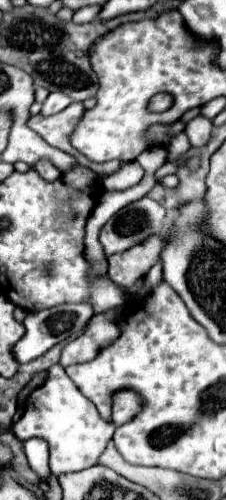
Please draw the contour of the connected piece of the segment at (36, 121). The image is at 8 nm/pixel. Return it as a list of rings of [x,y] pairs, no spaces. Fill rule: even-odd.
[[[72,103],[70,107],[62,109],[56,115],[50,115],[50,117],[34,115],[34,117],[30,117],[30,125],[32,125],[32,129],[36,129],[36,133],[40,133],[44,137],[46,143],[50,143],[52,147],[58,147],[58,149],[74,155],[80,165],[90,167],[94,171],[94,163],[88,161],[84,155],[80,155],[80,151],[76,151],[70,145],[70,135],[74,133],[74,129],[80,123],[82,115],[84,115],[82,103]]]

